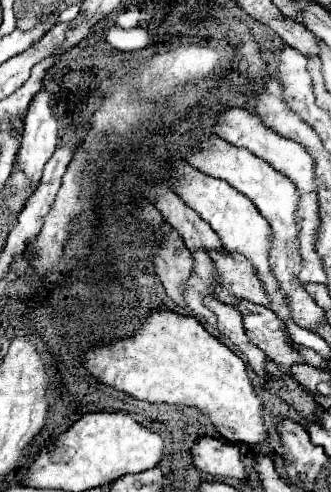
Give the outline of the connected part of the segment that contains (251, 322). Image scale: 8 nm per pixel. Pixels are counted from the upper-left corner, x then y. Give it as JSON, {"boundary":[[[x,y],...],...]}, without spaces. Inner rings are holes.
{"boundary":[[[242,302],[238,310],[242,312],[248,338],[260,350],[264,350],[266,356],[282,368],[284,374],[290,374],[290,368],[294,364],[306,362],[302,360],[300,352],[294,352],[294,348],[290,348],[290,334],[286,332],[286,326],[282,320],[278,320],[278,316],[274,316],[270,308]]]}

